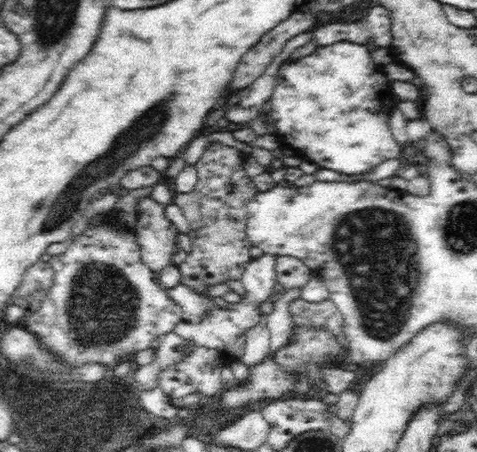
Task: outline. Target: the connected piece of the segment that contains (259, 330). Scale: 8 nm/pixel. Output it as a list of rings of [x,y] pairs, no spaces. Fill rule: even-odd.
[[[266,315],[260,317],[254,328],[250,328],[244,333],[246,337],[244,354],[238,358],[248,369],[261,364],[262,360],[268,358],[270,354],[270,329],[266,324]]]

